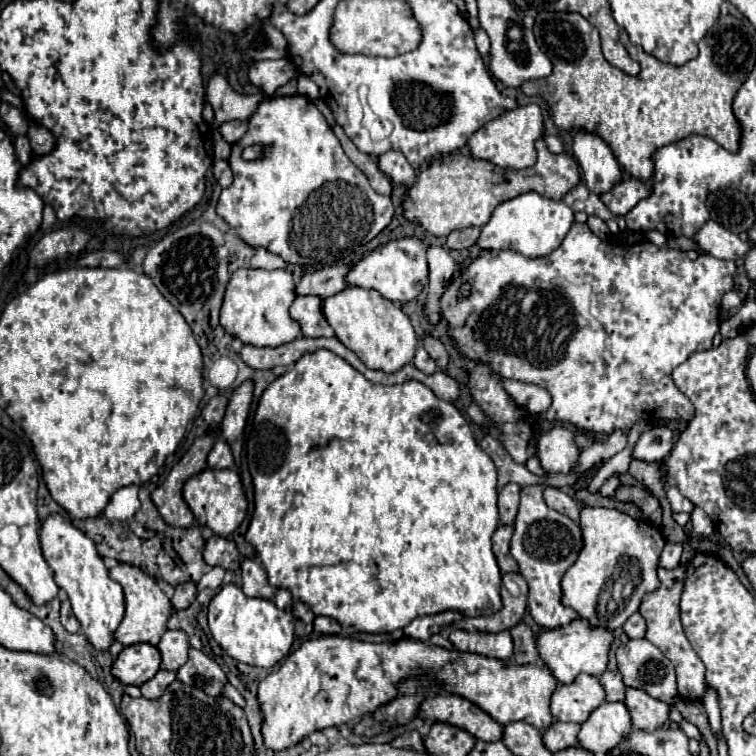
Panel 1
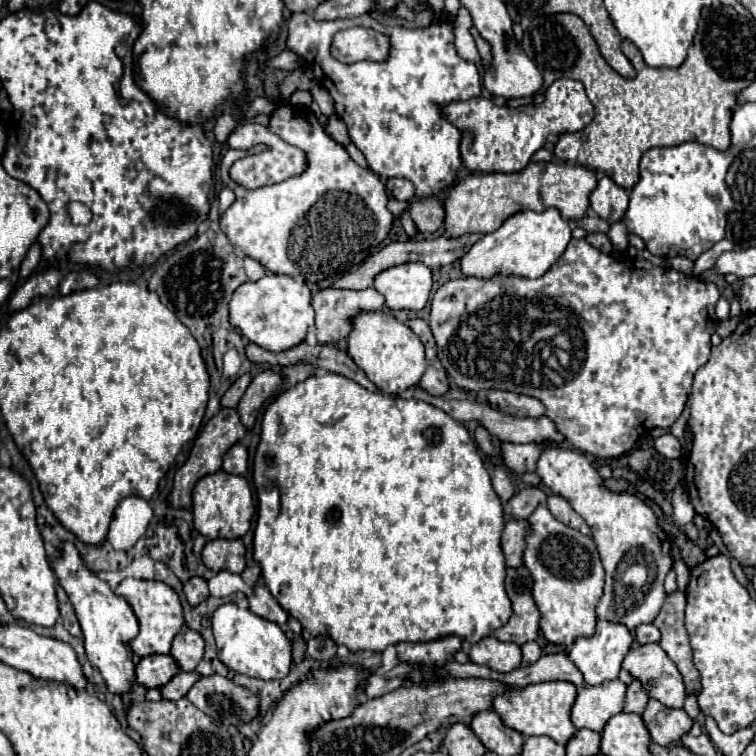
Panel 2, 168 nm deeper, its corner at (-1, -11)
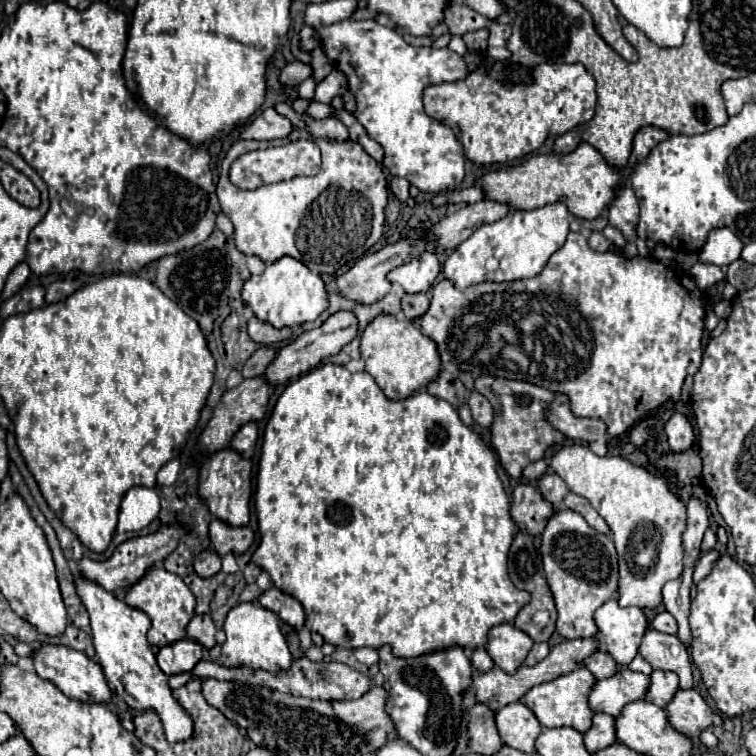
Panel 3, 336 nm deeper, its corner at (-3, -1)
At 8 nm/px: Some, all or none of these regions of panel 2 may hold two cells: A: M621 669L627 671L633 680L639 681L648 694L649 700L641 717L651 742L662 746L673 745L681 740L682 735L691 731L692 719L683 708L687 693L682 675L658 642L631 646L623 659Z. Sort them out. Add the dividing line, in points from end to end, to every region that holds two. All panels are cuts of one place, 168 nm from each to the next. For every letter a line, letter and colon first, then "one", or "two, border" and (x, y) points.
A: two, border (649, 699), (655, 698), (671, 708), (682, 708)

